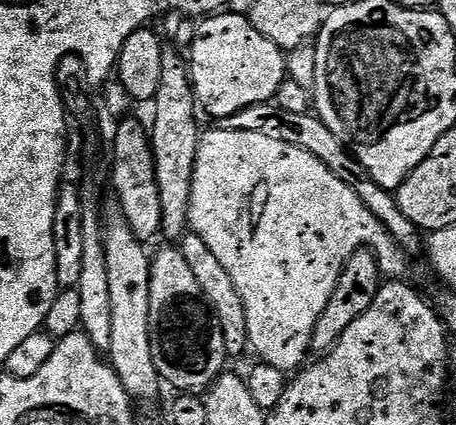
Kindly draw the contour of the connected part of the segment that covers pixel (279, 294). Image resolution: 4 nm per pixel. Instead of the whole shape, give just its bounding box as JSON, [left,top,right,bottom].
[188,128,409,372]

